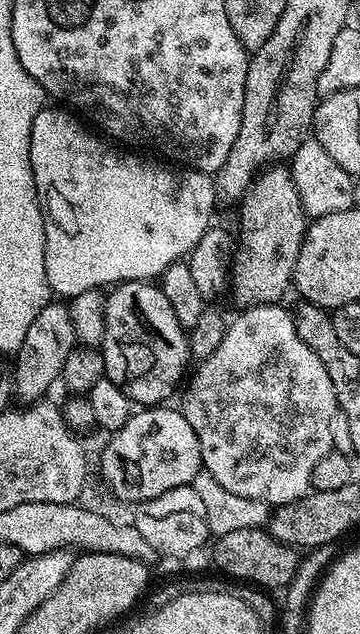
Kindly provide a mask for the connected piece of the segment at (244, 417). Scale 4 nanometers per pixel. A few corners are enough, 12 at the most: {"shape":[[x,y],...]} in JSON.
{"shape":[[285,305],[244,308],[179,410],[224,489],[282,507],[335,389]]}

